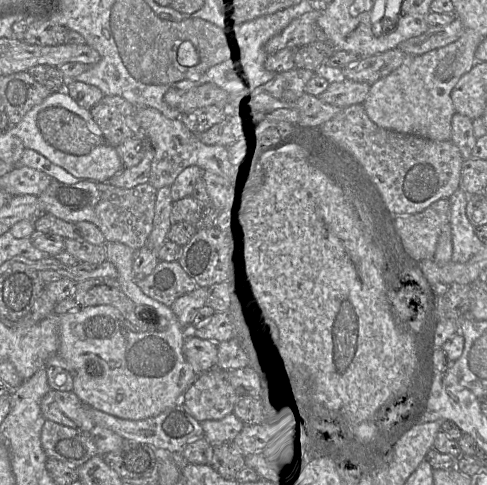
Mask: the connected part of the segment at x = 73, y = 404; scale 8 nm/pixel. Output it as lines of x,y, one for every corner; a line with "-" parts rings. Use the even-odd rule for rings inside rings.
51,389
42,398
40,408
45,420
82,431
90,431
94,427
85,404
73,391

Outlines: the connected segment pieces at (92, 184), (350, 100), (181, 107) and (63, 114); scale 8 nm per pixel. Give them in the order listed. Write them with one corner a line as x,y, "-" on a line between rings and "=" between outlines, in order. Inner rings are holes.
53,179
46,190
37,197
41,213
48,212
60,219
73,223
79,221
91,222
101,230
106,242
119,242
135,251
145,245
152,231
156,196
157,189
148,182
130,189
123,189
113,186
108,182
81,180
76,184
66,184
=
348,79
333,80
318,98
324,103
339,108
346,108
354,104
363,104
370,86
367,83
355,82
=
204,83
189,90
170,88
164,101
179,113
188,113
211,105
225,107
226,93
216,84
=
49,107
38,114
38,128
43,138
52,146
72,155
87,155
93,148
104,143
102,136
92,133
79,115
64,107

